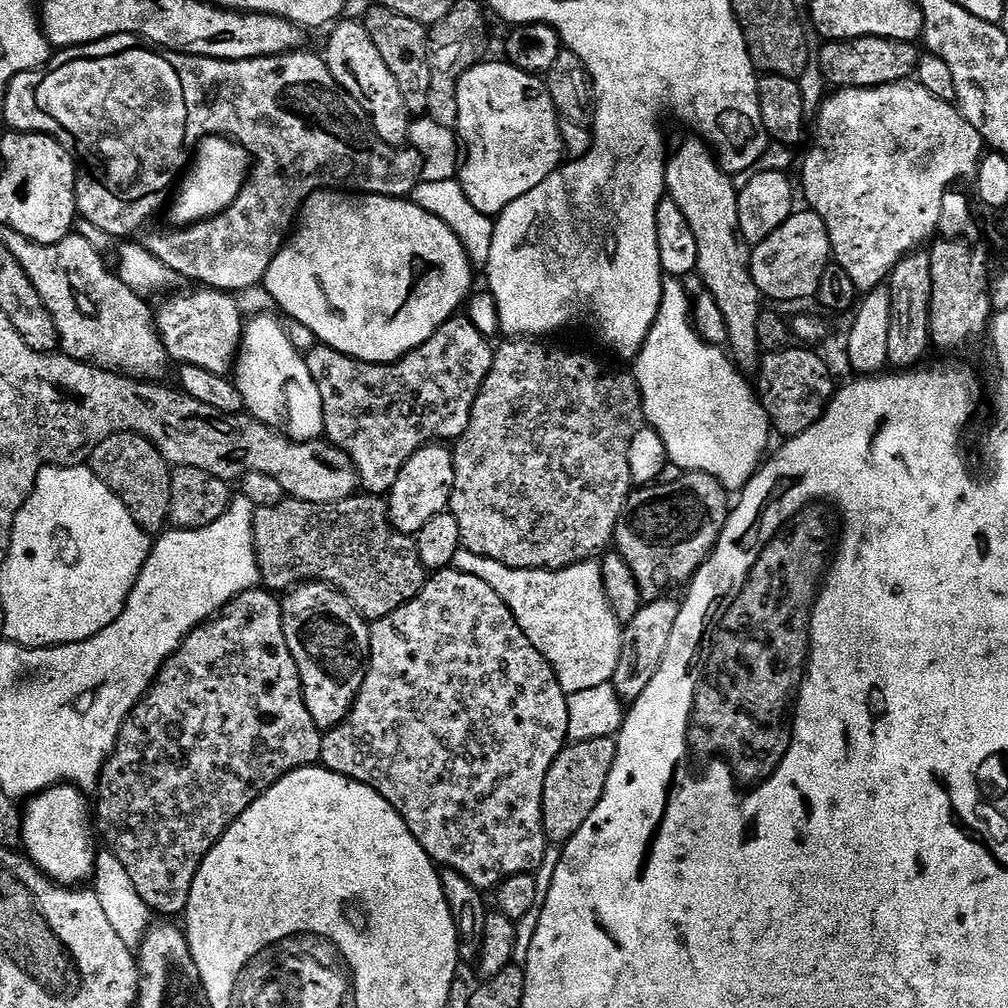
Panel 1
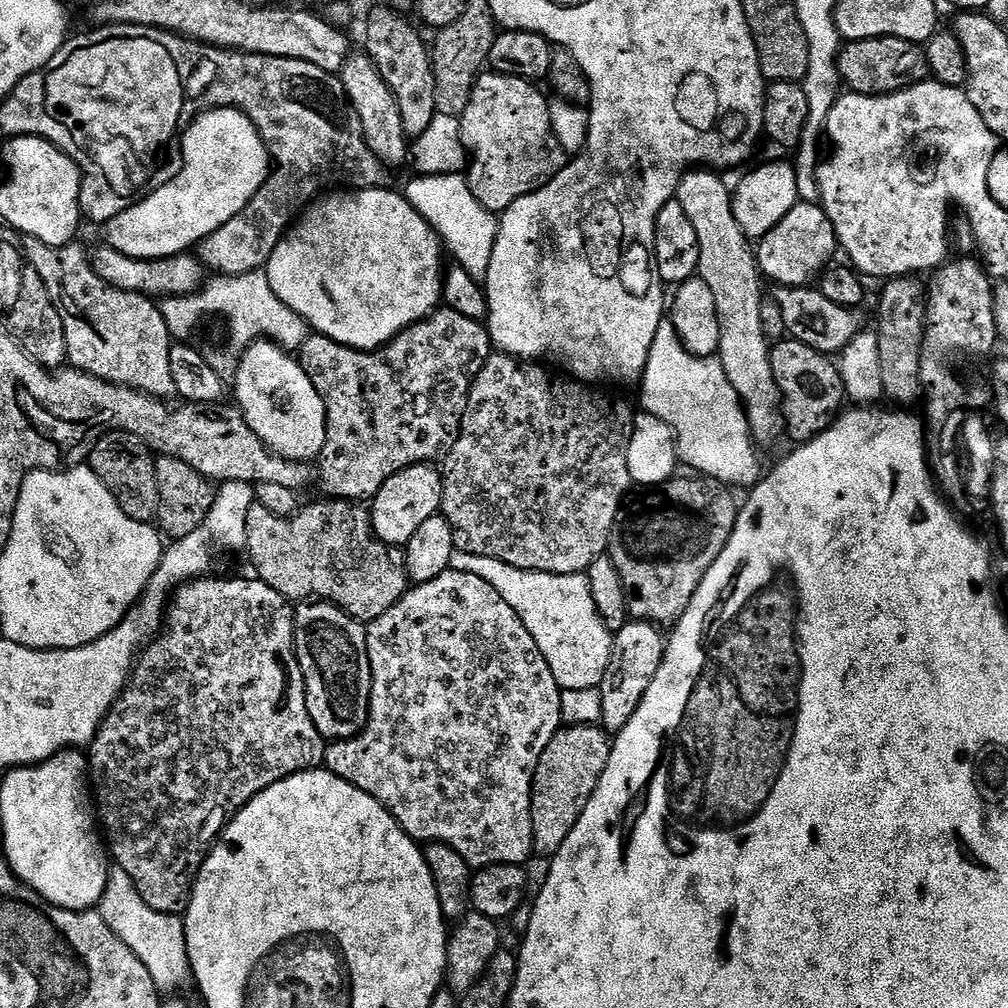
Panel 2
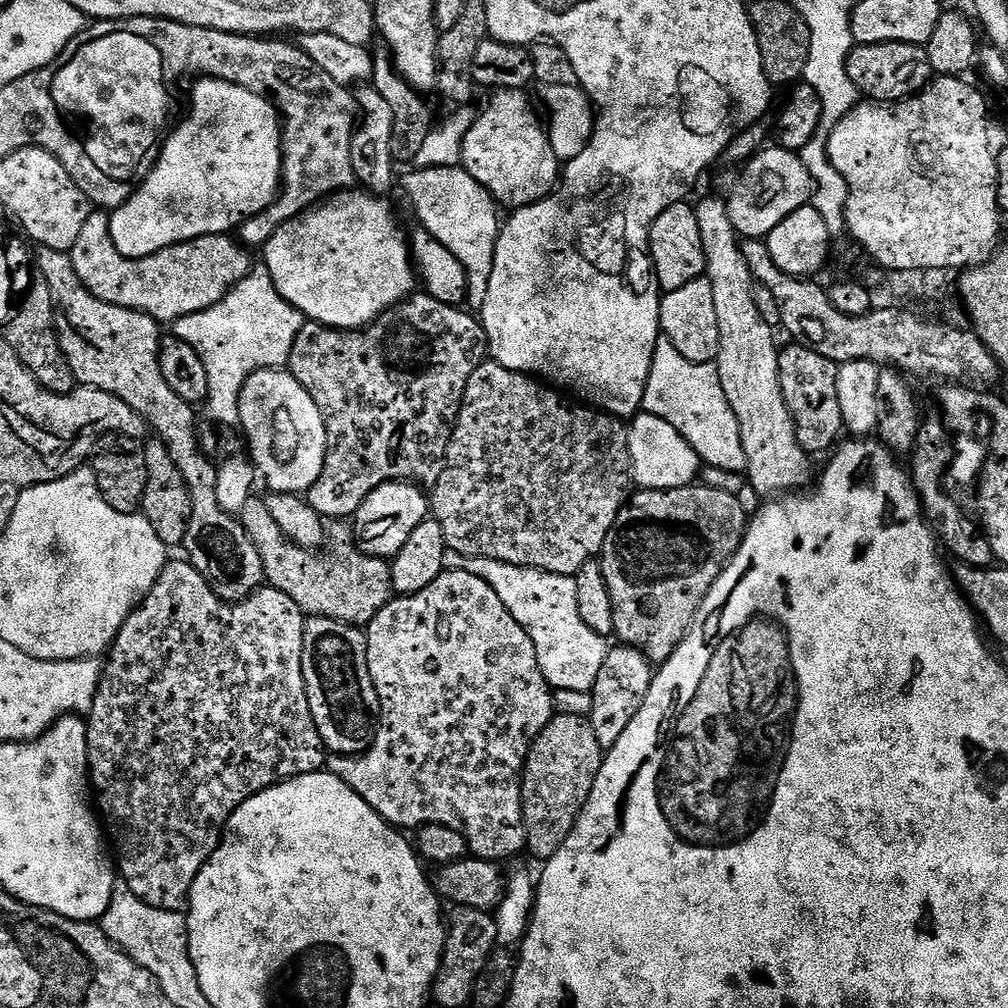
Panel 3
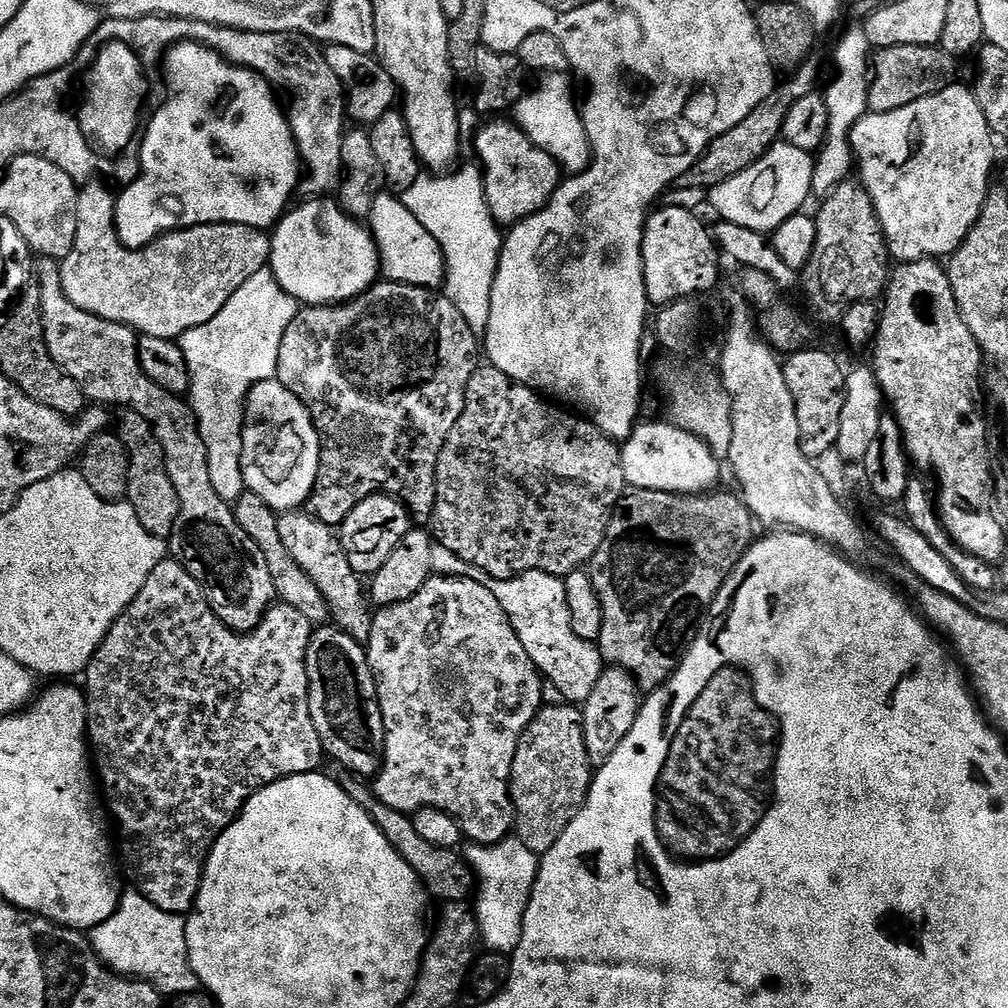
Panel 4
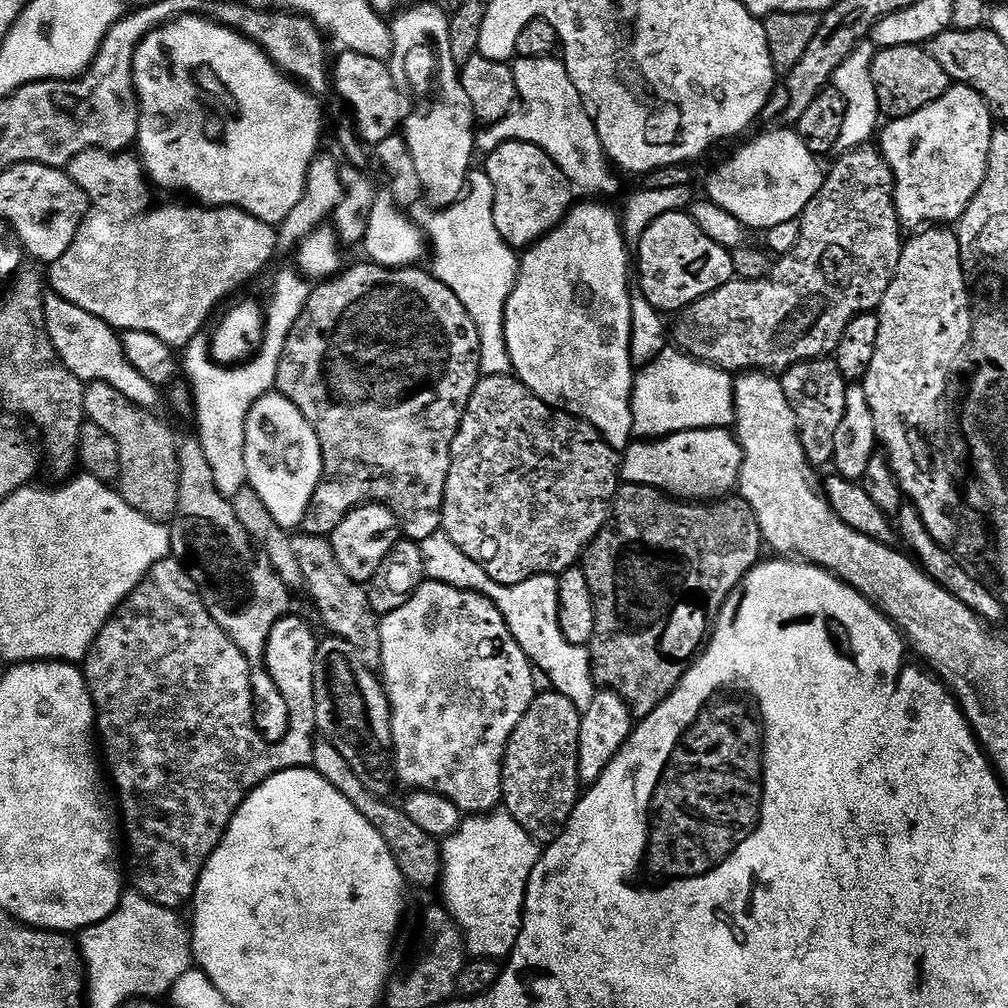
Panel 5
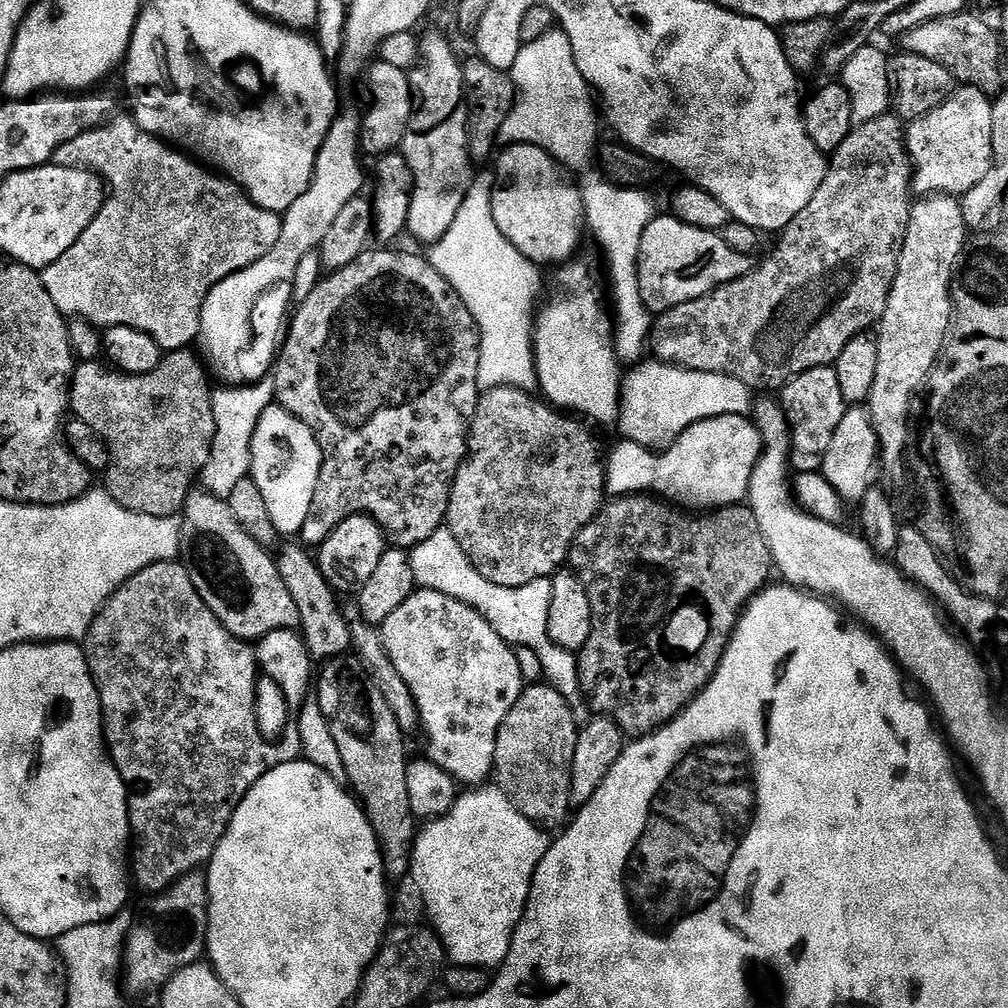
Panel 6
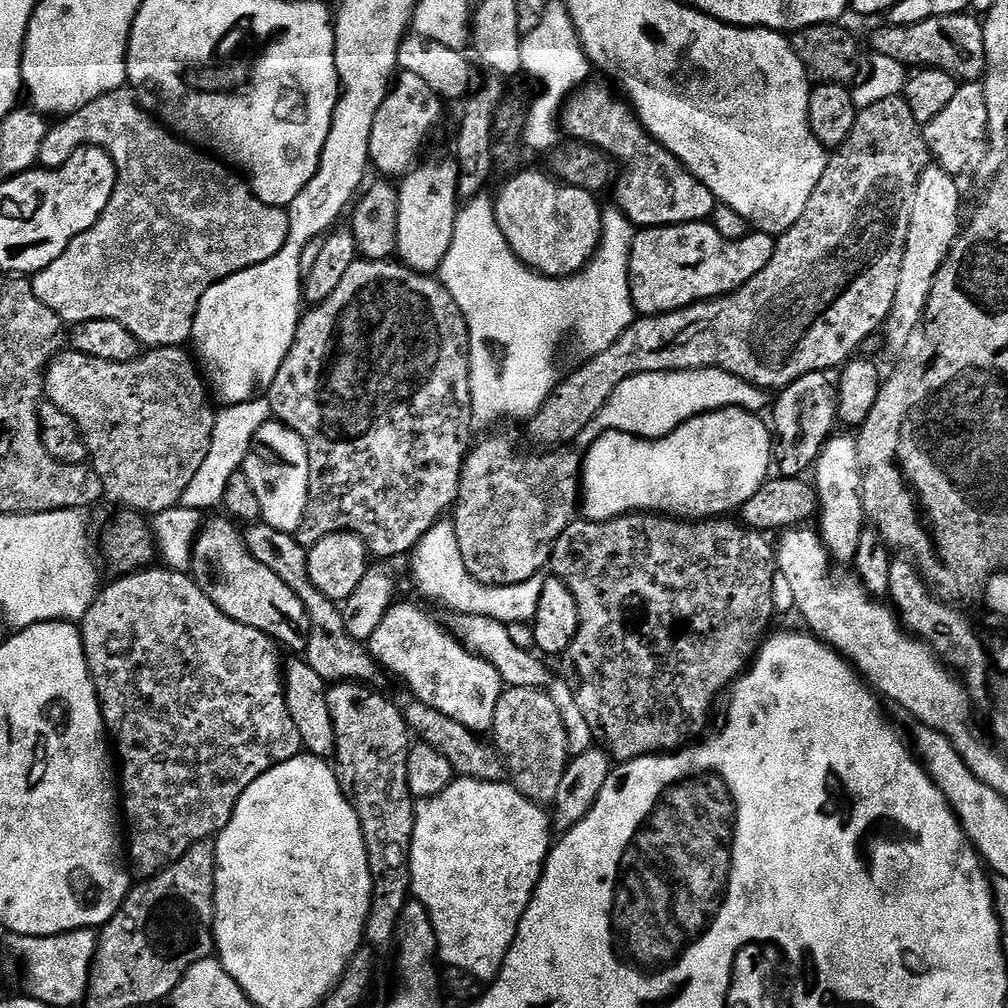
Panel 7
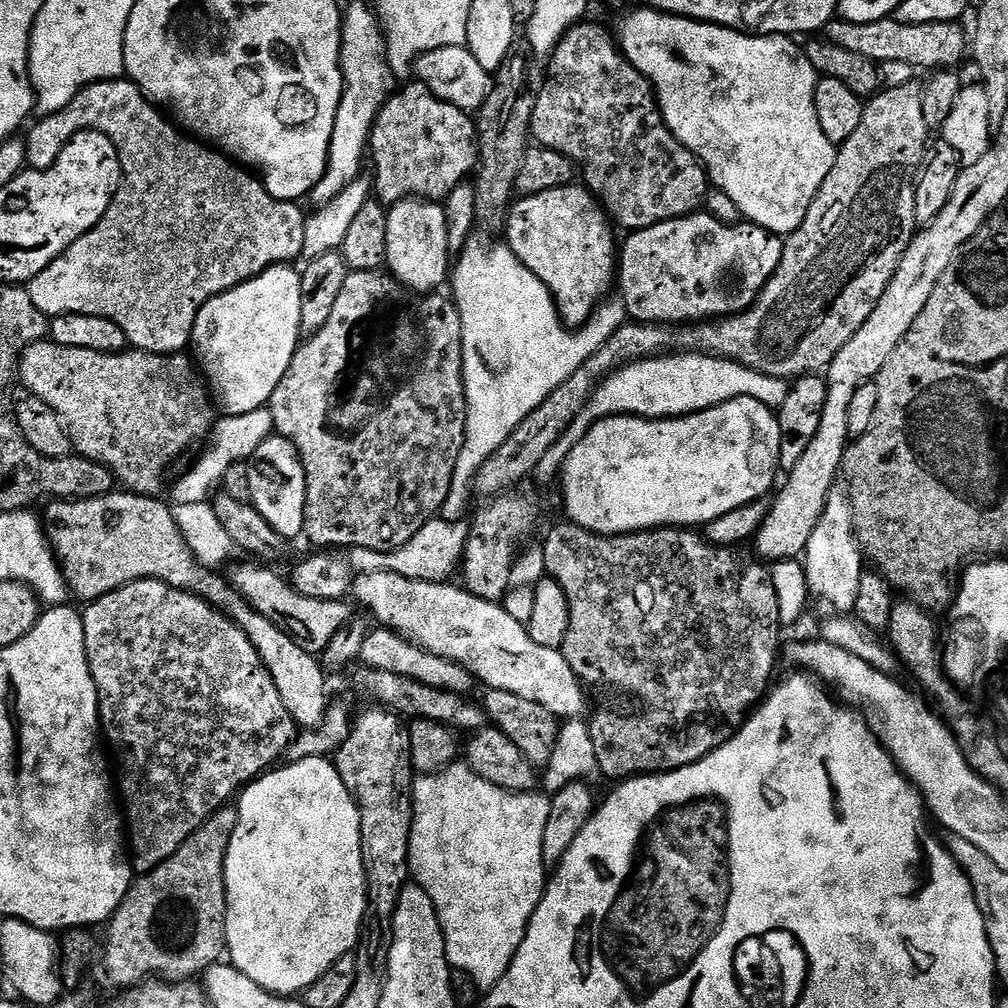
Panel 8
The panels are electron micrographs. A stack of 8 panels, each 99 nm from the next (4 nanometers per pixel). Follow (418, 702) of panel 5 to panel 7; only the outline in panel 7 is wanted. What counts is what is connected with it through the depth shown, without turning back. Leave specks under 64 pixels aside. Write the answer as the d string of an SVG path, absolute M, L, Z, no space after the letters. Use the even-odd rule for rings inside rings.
M393 603L378 630L366 641L372 657L381 669L405 680L412 691L409 693L427 708L452 718L472 733L491 733L494 710L506 687L498 670L483 656L471 652L449 629L448 633L426 609L400 603Z

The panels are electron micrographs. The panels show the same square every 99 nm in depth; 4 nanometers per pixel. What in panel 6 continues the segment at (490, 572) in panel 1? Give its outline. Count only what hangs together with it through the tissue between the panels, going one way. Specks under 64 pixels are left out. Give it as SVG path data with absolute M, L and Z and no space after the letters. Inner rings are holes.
M442 526L434 534L430 534L430 538L426 538L426 542L422 542L411 549L410 555L414 578L421 589L430 592L441 592L466 606L470 606L478 614L482 614L486 618L486 622L490 622L490 626L494 626L494 630L498 630L498 634L506 643L520 650L529 648L536 655L536 660L540 663L541 670L544 671L543 679L551 684L553 688L556 688L558 694L562 694L562 698L566 698L566 702L572 707L573 712L580 714L583 713L582 710L585 711L586 704L580 695L580 679L576 670L577 657L573 653L559 648L548 634L551 579L535 580L526 586L507 588L482 578L482 574L478 574L478 570L474 570L470 558L466 558L466 554L458 546L458 538L454 538L454 534L446 526Z

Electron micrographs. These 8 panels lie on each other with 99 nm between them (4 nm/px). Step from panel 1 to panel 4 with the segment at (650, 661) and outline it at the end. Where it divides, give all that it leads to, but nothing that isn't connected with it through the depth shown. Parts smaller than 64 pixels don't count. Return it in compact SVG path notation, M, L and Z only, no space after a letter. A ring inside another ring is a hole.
M619 666L605 667L604 673L594 682L594 690L590 690L590 698L582 705L584 713L584 733L586 734L586 750L590 754L590 762L599 766L622 746L626 734L634 730L634 722L640 713L642 693L634 677L625 668Z

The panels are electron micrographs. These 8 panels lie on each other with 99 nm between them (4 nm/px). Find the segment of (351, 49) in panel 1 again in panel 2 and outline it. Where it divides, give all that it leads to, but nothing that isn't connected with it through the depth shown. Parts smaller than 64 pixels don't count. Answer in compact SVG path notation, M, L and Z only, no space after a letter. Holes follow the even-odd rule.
M366 54L359 55L349 55L338 75L344 84L352 109L356 111L356 117L360 120L364 142L377 160L385 165L405 163L409 159L410 140L402 130L402 116L398 114L398 102L386 86L386 82L382 82L382 76L378 74L370 57Z

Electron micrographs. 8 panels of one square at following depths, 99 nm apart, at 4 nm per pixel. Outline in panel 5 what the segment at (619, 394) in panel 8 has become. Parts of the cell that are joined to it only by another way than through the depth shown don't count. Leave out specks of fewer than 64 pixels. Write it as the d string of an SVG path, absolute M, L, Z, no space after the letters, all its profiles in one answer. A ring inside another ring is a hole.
M665 350L654 358L646 367L639 369L635 373L632 381L632 431L640 438L663 438L672 436L675 432L689 432L699 428L727 428L731 429L736 423L736 389L734 380L729 373L724 372L721 368L715 368L713 364L703 364L700 360L695 360L693 356L688 356L685 352L679 350Z

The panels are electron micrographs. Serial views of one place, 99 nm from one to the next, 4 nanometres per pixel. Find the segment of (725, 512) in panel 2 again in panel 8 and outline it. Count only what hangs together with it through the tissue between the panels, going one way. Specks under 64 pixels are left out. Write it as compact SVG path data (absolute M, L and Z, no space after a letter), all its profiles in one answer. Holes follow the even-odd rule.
M571 522L563 523L564 524L558 525L557 528L550 529L548 537L544 540L544 568L548 571L545 573L547 573L551 579L556 580L558 586L562 586L562 590L566 590L566 602L570 602L570 630L566 630L566 638L564 639L562 649L566 662L570 662L570 668L574 670L574 674L580 679L581 684L585 686L591 686L591 684L593 684L596 688L621 688L622 691L629 692L632 696L640 696L641 702L648 707L645 712L636 712L633 716L619 716L616 712L600 712L593 720L590 720L592 737L594 738L594 754L596 755L599 771L603 773L603 775L605 772L605 774L612 779L612 782L631 780L633 776L647 776L658 772L673 772L675 768L685 768L694 762L698 762L702 758L706 758L711 752L718 750L726 742L730 742L730 738L734 738L734 734L740 731L740 727L742 727L744 721L748 719L757 701L759 701L774 684L772 675L776 672L776 659L780 656L780 633L782 633L782 627L779 618L778 591L775 590L775 584L772 581L772 568L769 567L767 563L761 562L751 555L749 555L750 557L743 556L743 554L740 553L743 551L737 550L736 548L719 548L717 544L710 544L707 539L696 530L686 528L650 528L646 532L626 532L622 536L602 536L599 532L591 532L588 528L580 528Z

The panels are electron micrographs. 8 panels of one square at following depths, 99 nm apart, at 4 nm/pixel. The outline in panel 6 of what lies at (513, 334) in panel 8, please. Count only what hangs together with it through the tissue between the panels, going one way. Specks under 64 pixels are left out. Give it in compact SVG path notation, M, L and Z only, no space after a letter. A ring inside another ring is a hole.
M595 171L584 172L580 180L578 179L580 197L584 203L584 219L587 231L596 239L596 244L608 263L607 283L609 280L620 291L616 296L617 313L614 316L614 347L617 357L625 365L635 366L645 359L648 335L652 333L654 323L653 313L642 302L638 286L638 254L642 246L642 234L646 234L646 226L650 226L650 222L656 219L658 209L655 202L648 197L647 191L622 188L607 179L603 171ZM480 176L471 181L468 193L462 202L458 214L454 214L454 223L450 230L436 244L431 245L426 258L450 282L452 289L460 295L462 302L470 310L474 322L480 331L480 357L478 358L478 386L481 390L490 388L521 388L532 390L536 383L536 360L532 354L532 329L534 327L534 309L540 296L540 272L537 265L532 264L506 238L502 238L502 230L494 222L492 213L493 177Z

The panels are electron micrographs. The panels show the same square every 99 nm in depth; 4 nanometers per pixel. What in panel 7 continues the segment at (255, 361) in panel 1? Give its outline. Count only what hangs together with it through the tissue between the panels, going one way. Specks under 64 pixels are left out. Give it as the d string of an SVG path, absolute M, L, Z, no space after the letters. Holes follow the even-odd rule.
M273 418L258 430L252 440L252 448L244 459L242 470L246 478L250 478L250 486L254 486L254 494L258 494L263 523L274 526L274 530L295 534L304 517L310 486L310 458L306 442L302 442L294 430Z

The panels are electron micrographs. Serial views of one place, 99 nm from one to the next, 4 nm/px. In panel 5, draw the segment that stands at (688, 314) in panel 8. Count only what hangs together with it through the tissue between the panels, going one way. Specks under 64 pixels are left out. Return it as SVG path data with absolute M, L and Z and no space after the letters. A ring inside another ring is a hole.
M687 211L662 214L642 234L638 248L639 295L662 314L679 313L736 276L731 251L706 238Z

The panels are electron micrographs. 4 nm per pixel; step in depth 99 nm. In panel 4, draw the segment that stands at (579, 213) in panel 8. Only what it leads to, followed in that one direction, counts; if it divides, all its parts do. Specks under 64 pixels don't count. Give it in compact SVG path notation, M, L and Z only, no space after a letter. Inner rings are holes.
M496 118L493 124L488 124L476 136L476 152L480 155L479 163L484 174L484 197L488 200L488 209L492 219L500 226L519 224L521 220L530 218L542 210L550 202L557 188L562 183L562 169L546 150L542 150L529 138L519 124L508 118Z

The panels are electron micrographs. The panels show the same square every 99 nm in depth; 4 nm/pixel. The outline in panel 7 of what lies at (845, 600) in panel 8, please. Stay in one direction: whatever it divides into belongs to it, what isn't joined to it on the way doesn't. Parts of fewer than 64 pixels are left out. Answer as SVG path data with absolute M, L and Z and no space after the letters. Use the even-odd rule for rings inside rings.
M833 435L824 441L824 449L814 465L816 499L818 501L818 531L820 539L833 561L851 565L856 559L858 538L866 527L864 503L862 502L862 470L857 437Z

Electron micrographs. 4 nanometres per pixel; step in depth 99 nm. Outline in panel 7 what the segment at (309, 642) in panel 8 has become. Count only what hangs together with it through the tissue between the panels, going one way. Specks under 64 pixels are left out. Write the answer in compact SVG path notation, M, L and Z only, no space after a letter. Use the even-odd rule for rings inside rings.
M231 519L212 520L201 527L196 535L196 544L192 547L192 567L190 575L196 585L234 622L244 624L254 630L262 630L276 641L277 645L286 647L292 654L307 653L310 642L310 614L306 614L306 606L270 570L262 566L244 541L244 533Z

